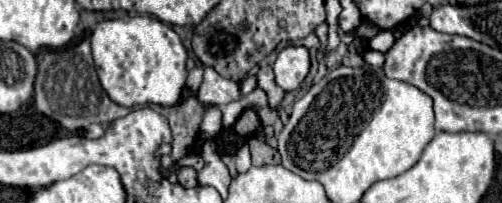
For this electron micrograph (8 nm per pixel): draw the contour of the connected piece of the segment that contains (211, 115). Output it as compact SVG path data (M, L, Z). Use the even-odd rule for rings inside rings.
M213 106L207 110L207 114L201 122L201 138L211 140L213 136L217 136L219 130L221 130L221 110L217 106Z

